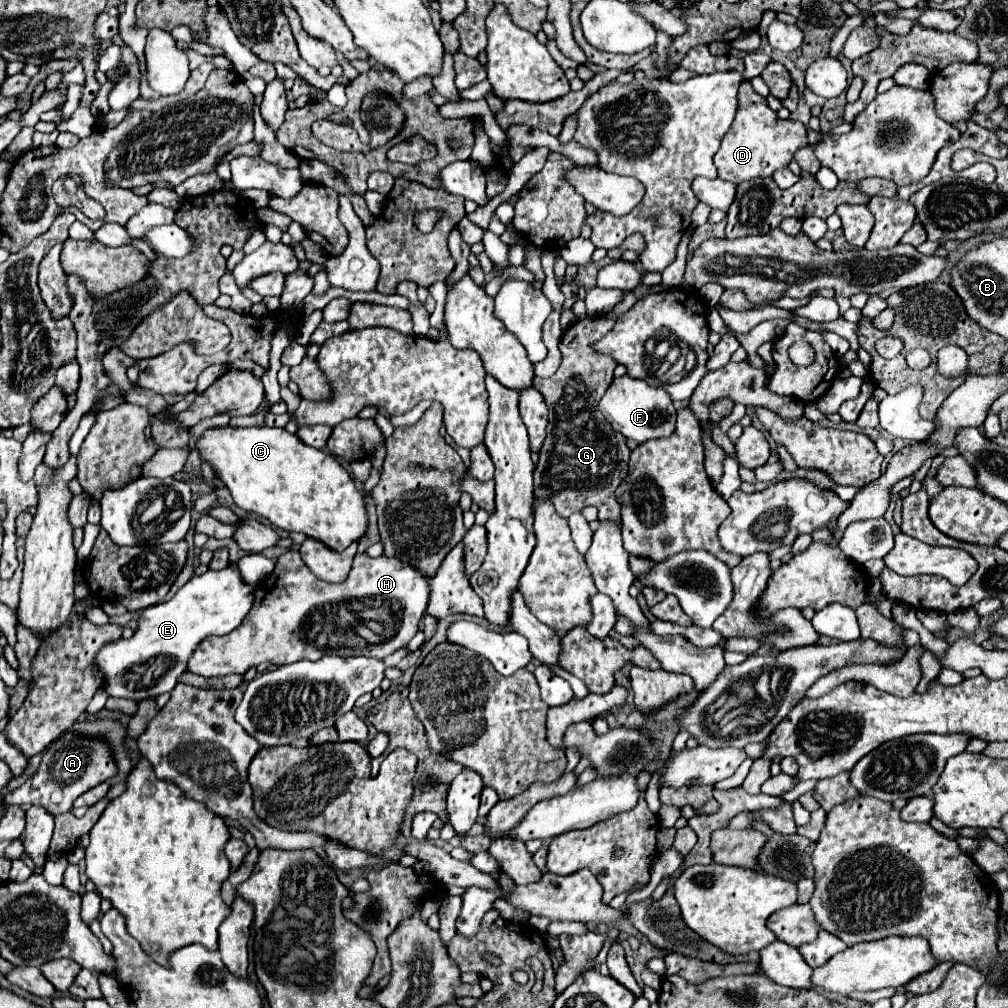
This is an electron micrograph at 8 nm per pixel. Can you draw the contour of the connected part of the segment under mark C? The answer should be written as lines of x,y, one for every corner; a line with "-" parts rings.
224,426
206,430
196,448
218,472
242,510
264,516
286,532
302,532
320,540
336,552
346,550
366,534
366,502
350,474
332,454
306,446
296,434
268,426
236,430

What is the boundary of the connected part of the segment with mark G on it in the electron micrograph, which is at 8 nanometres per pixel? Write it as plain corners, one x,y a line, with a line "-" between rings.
586,316
572,326
564,330
564,336
560,340
560,350
562,350
562,364
558,372
548,378
534,378
534,388
540,390
544,396
548,410
550,410
550,422
548,422
548,436
544,440
544,446
540,450
540,462
534,472
534,496
538,500
552,500
556,510
560,510
562,518
568,518
570,514
582,510
586,505
596,506
599,520
610,520
620,522
620,504
616,502
616,488
618,484
626,478
628,474
628,458
630,458
630,448
626,446
626,438
620,436
600,414
598,402
608,390
608,384
614,378
614,368
616,360
610,356
598,356
592,352
590,344
600,340
612,326
616,324
616,318
606,318
606,316

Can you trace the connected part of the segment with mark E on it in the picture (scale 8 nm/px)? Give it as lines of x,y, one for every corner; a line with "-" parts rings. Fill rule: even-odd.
228,566
224,570
206,570
200,576
192,576
174,598
160,602
152,608
146,608
142,616
138,618
138,632
130,640
118,640
112,644
106,644
98,652
98,666
106,672
106,692
110,696
120,698
156,698
162,692
170,692
178,676
186,670
188,656
192,656
194,648
206,638
206,636
224,636
236,630
246,614
250,612
254,604
254,592
252,588
242,580
238,566
-
150,658
164,658
168,666
162,670
162,674
156,678
154,686
150,688
128,688
124,676
140,664
146,664

